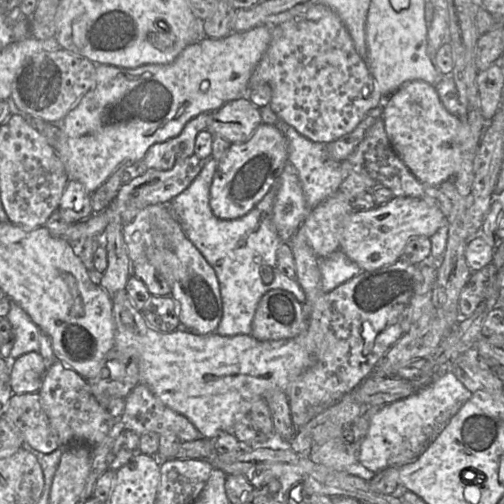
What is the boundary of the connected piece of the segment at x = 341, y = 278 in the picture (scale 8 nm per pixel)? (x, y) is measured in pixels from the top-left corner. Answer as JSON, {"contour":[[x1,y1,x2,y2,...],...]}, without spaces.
{"contour":[[340,250,327,257,318,257,318,266,323,293,333,290,362,272,361,268]]}

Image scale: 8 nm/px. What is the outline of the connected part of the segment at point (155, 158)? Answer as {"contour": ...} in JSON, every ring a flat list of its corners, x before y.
{"contour":[[202,113,190,120,178,136,151,146,139,162,142,173,150,169,169,170,178,160,194,155,196,136,207,129,208,123,209,113]]}

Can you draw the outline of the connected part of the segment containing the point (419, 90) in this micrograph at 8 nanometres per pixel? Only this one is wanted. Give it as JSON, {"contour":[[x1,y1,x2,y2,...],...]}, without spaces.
{"contour":[[412,81,385,97,382,120,388,140,406,167,422,183,437,187,456,175,465,153,476,150,483,129,472,128,465,119,449,113,433,85]]}

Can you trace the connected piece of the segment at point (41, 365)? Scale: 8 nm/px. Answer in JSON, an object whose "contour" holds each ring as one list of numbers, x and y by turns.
{"contour":[[29,352,11,361,10,387,13,394,38,392,46,365,39,352]]}

